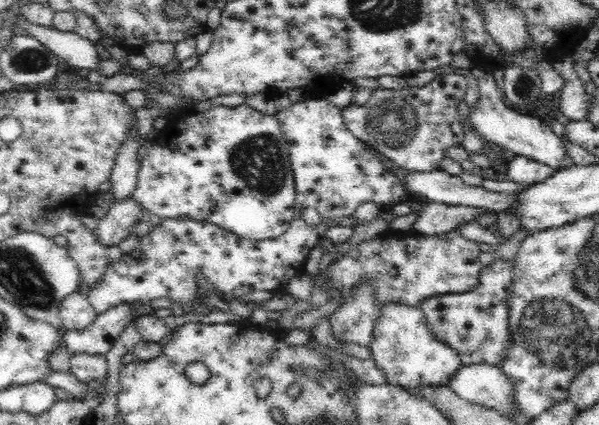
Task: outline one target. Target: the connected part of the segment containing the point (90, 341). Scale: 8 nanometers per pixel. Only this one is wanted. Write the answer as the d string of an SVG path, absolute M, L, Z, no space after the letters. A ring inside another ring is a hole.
M124 302L110 307L97 315L94 321L83 330L63 331L63 346L69 354L107 354L112 344L130 323L139 317L136 305L141 303Z

